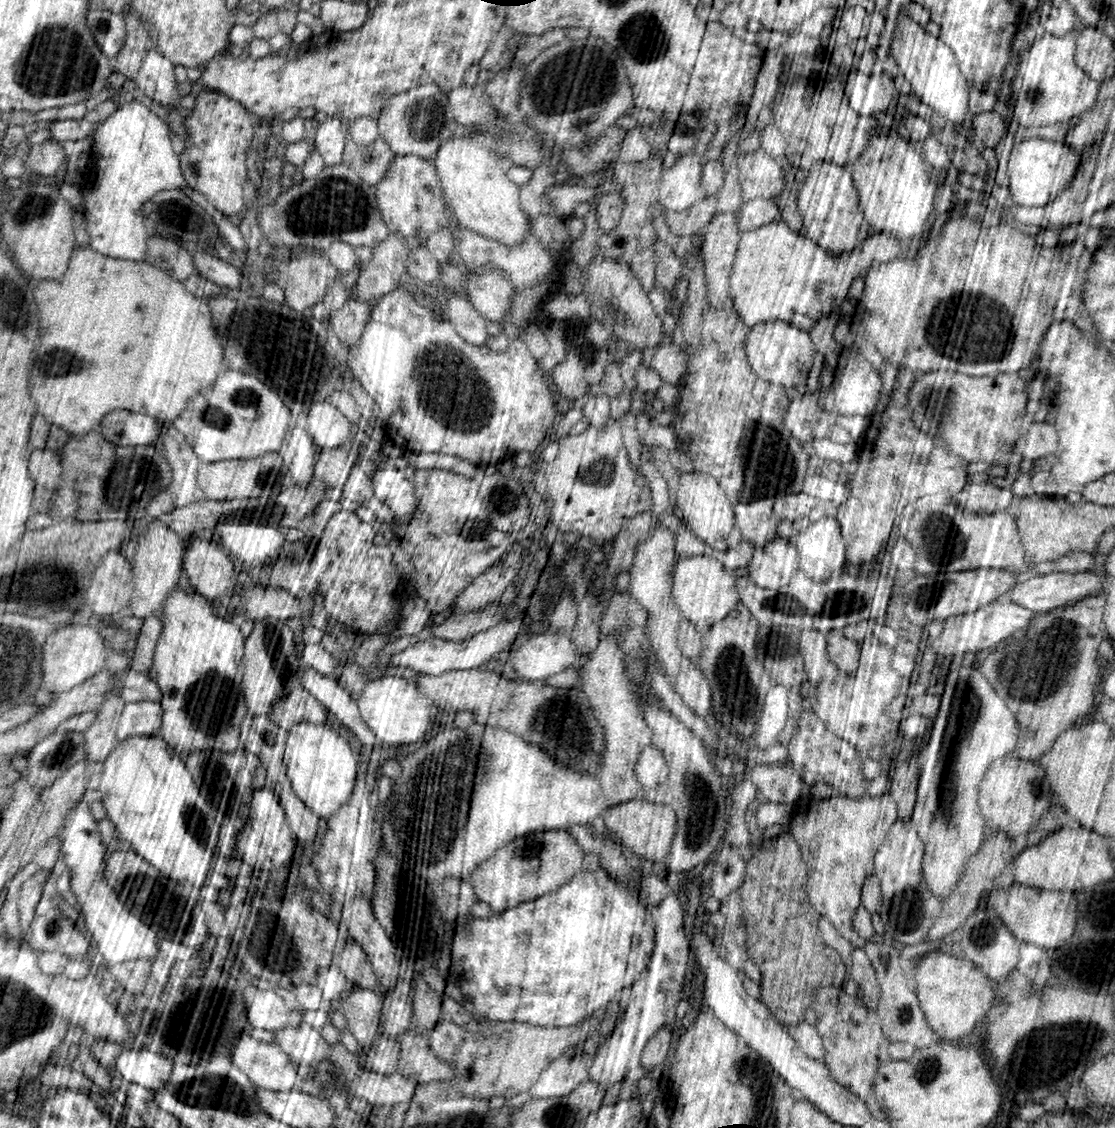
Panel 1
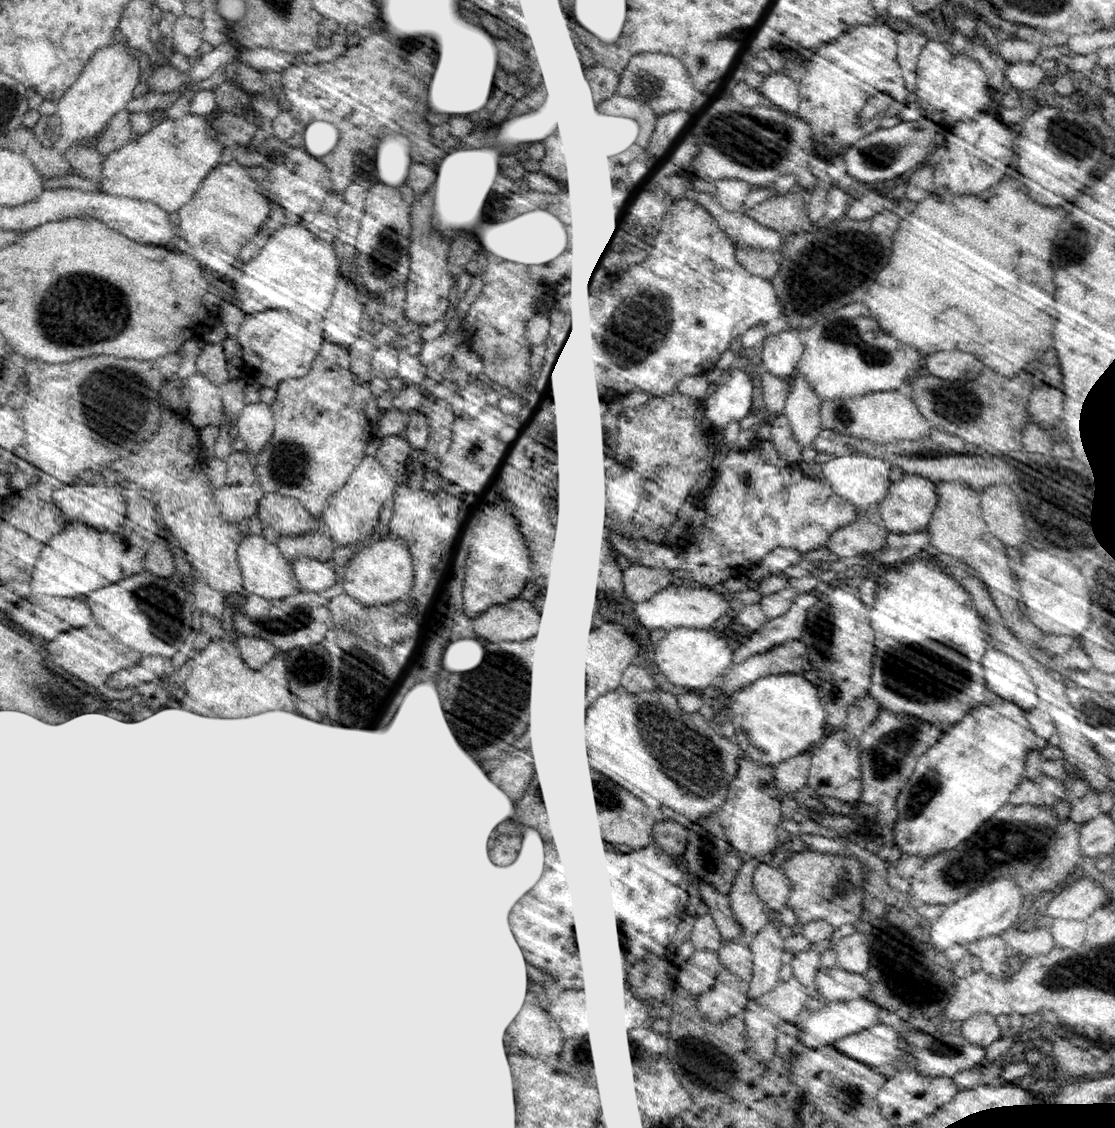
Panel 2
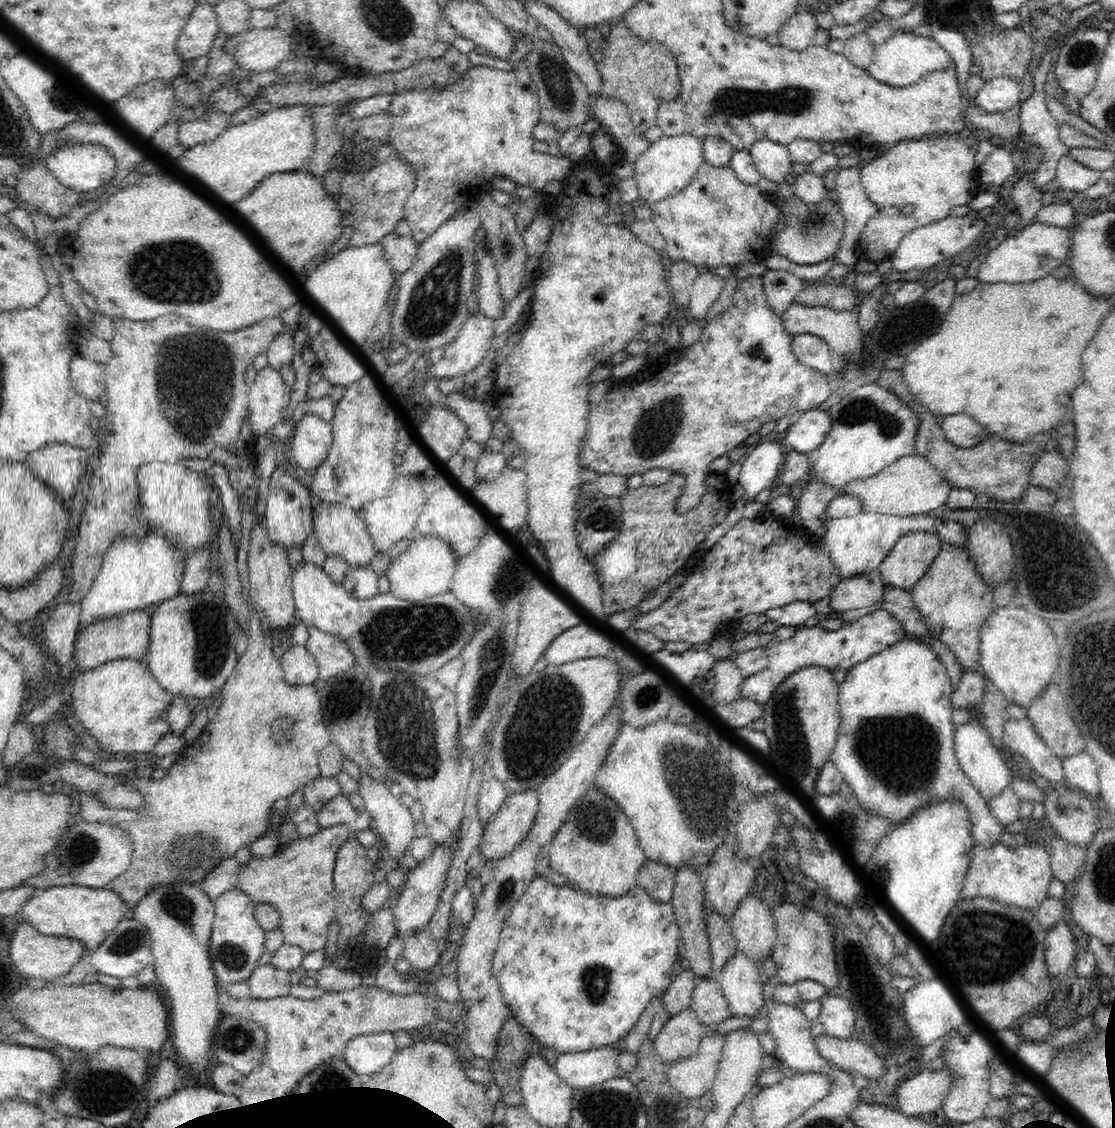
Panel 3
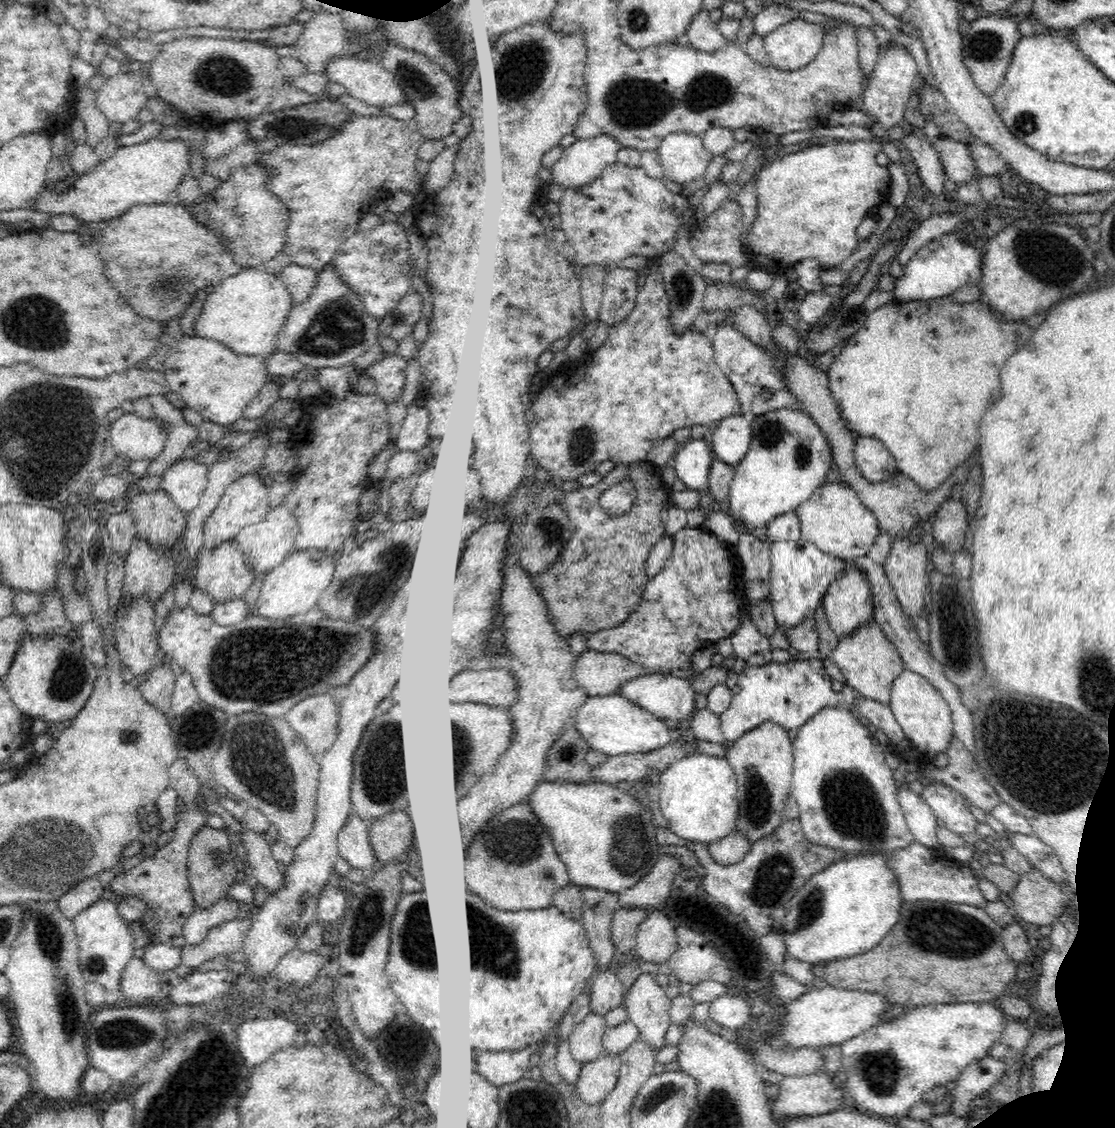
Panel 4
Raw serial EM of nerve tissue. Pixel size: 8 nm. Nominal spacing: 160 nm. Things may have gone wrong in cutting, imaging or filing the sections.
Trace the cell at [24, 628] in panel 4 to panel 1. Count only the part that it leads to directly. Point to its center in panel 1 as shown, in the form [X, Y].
[1043, 594]

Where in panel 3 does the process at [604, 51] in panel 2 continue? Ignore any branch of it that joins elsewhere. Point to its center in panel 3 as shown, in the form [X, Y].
[736, 89]

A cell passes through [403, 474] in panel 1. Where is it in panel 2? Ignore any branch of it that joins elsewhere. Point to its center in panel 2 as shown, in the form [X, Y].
[732, 403]

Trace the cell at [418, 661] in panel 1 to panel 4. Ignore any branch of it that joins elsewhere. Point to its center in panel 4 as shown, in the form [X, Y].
[670, 700]

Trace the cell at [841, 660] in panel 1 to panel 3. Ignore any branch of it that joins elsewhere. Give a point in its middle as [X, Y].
[299, 668]

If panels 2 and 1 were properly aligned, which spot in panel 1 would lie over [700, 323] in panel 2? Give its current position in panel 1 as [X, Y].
[404, 408]

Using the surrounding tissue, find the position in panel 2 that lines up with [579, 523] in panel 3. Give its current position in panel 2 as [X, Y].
[540, 461]

